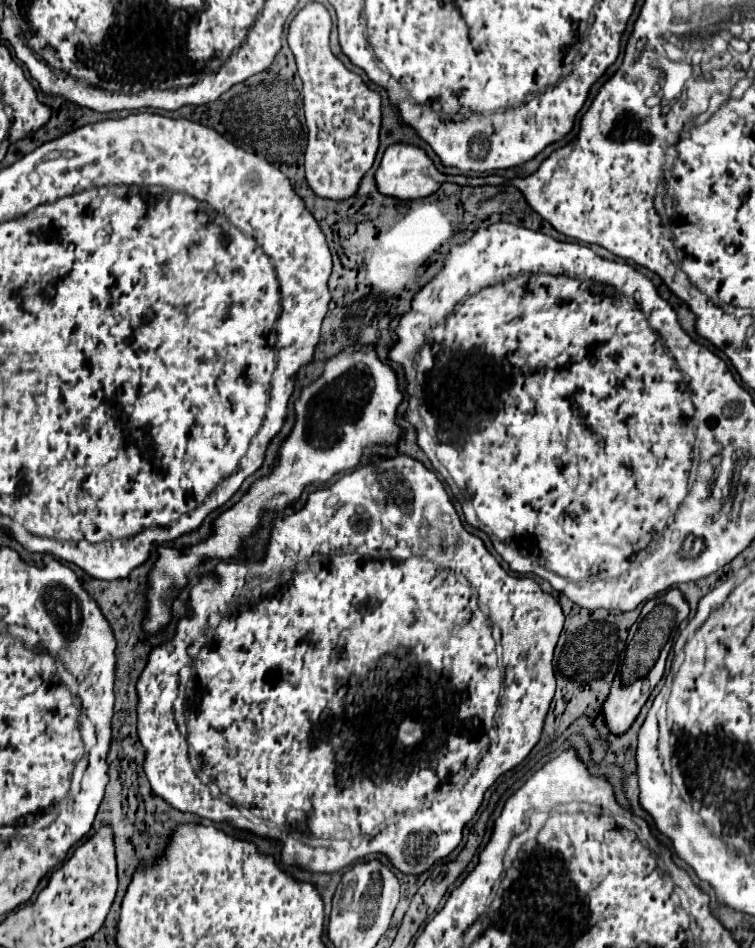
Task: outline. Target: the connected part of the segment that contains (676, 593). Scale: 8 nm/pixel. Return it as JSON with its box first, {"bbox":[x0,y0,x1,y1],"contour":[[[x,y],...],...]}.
{"bbox":[664,588,690,620],"contour":[[[670,588],[666,594],[664,594],[664,602],[668,602],[672,608],[676,608],[678,616],[682,616],[682,620],[688,618],[690,614],[690,604],[686,600],[686,596],[678,590],[678,588]]]}

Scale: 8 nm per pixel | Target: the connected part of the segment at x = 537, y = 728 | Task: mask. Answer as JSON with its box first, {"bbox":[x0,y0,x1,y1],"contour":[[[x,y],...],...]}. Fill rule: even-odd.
{"bbox":[136,456,564,874],"contour":[[[372,456],[372,458],[370,458],[370,460],[368,460],[368,464],[366,464],[366,466],[362,466],[362,468],[358,468],[358,470],[354,470],[354,472],[350,472],[350,474],[346,474],[346,478],[344,478],[344,476],[342,476],[342,478],[340,478],[340,480],[338,480],[338,482],[334,482],[334,484],[332,484],[332,486],[330,486],[330,488],[322,488],[322,490],[316,490],[316,492],[312,492],[312,494],[310,494],[310,498],[308,498],[308,502],[306,502],[306,508],[302,508],[302,510],[300,510],[300,512],[298,512],[298,514],[292,514],[292,516],[288,516],[288,518],[276,518],[276,520],[274,520],[274,530],[272,530],[272,540],[270,540],[270,548],[268,548],[268,560],[266,560],[266,562],[264,562],[264,564],[256,564],[256,562],[252,562],[252,564],[226,564],[226,562],[220,562],[220,564],[218,564],[218,568],[216,568],[216,576],[218,576],[218,578],[212,578],[212,576],[202,576],[202,578],[200,578],[200,582],[198,582],[198,584],[196,584],[196,586],[194,586],[194,588],[192,588],[192,592],[190,592],[190,604],[188,604],[188,608],[190,608],[190,614],[188,614],[188,616],[186,616],[186,618],[182,618],[182,620],[180,620],[180,622],[178,622],[178,630],[176,630],[176,636],[174,636],[174,640],[170,640],[170,642],[164,642],[164,644],[162,644],[162,646],[156,646],[156,648],[154,648],[154,650],[152,650],[152,652],[150,652],[150,658],[148,658],[148,666],[146,666],[146,668],[144,668],[144,672],[142,672],[142,674],[140,674],[140,680],[138,680],[138,684],[136,684],[136,688],[138,688],[138,696],[140,696],[140,702],[138,702],[138,736],[140,736],[140,742],[142,742],[142,744],[144,744],[144,748],[146,748],[146,762],[144,762],[144,770],[146,770],[146,776],[148,776],[148,780],[150,780],[150,784],[152,784],[152,790],[154,790],[154,794],[158,794],[158,796],[162,796],[162,798],[164,798],[164,800],[166,800],[166,802],[168,802],[168,804],[170,804],[170,806],[174,806],[174,808],[176,808],[176,810],[180,810],[180,812],[192,812],[192,814],[198,814],[198,816],[204,816],[204,818],[210,818],[210,820],[216,820],[216,822],[220,822],[220,820],[228,820],[228,822],[230,822],[230,824],[234,824],[234,826],[238,826],[238,828],[246,828],[246,830],[252,830],[252,832],[256,832],[256,834],[260,834],[260,836],[264,836],[264,834],[270,834],[270,836],[284,836],[284,838],[278,838],[278,840],[282,840],[282,842],[284,842],[284,850],[282,850],[282,862],[284,862],[284,864],[296,864],[296,866],[302,866],[302,868],[308,868],[308,870],[312,870],[312,872],[338,872],[338,870],[342,870],[342,868],[346,868],[346,866],[350,866],[350,864],[352,864],[352,862],[354,862],[354,860],[358,860],[358,858],[364,858],[364,856],[368,856],[368,854],[374,854],[374,852],[382,852],[382,854],[386,854],[386,856],[388,856],[388,858],[390,858],[390,862],[392,862],[392,864],[394,864],[394,866],[396,866],[396,868],[398,868],[398,870],[400,870],[400,872],[404,872],[404,874],[420,874],[420,872],[424,872],[424,870],[428,870],[428,868],[430,868],[430,866],[432,866],[432,864],[434,864],[434,862],[436,862],[436,860],[438,860],[438,858],[444,858],[444,856],[448,856],[448,854],[450,854],[450,852],[452,852],[452,850],[454,850],[454,848],[456,848],[456,846],[458,846],[458,842],[460,842],[460,840],[462,840],[462,828],[464,828],[464,826],[466,826],[466,824],[468,824],[468,822],[470,822],[470,820],[472,820],[472,816],[474,816],[474,814],[476,814],[476,810],[478,810],[478,806],[480,806],[480,802],[482,802],[482,796],[484,796],[484,792],[486,792],[486,788],[488,788],[488,786],[492,786],[492,784],[494,784],[494,782],[496,782],[496,778],[498,778],[498,776],[500,776],[500,774],[504,774],[504,772],[506,772],[506,770],[510,770],[510,768],[514,768],[514,766],[516,766],[516,764],[520,764],[520,762],[522,762],[522,760],[524,760],[524,758],[526,758],[526,756],[528,756],[528,754],[530,754],[530,750],[532,750],[532,748],[534,748],[534,746],[536,746],[536,742],[538,742],[538,740],[540,740],[540,732],[542,732],[542,724],[544,724],[544,716],[546,716],[546,712],[548,712],[548,706],[550,706],[550,702],[552,702],[552,696],[554,696],[554,688],[556,688],[556,678],[554,678],[554,670],[552,670],[552,654],[554,654],[554,646],[556,646],[556,642],[558,642],[558,636],[560,636],[560,632],[562,632],[562,624],[564,624],[564,614],[562,614],[562,608],[560,608],[560,604],[558,604],[558,600],[556,600],[556,598],[554,598],[554,596],[552,596],[552,594],[546,594],[546,592],[542,592],[542,588],[540,588],[540,586],[538,586],[538,582],[536,582],[536,580],[534,580],[534,578],[528,578],[528,576],[512,576],[512,574],[510,574],[510,572],[506,572],[506,570],[504,570],[504,568],[502,568],[502,564],[500,564],[500,562],[496,562],[496,558],[494,558],[494,556],[492,556],[492,554],[490,554],[490,552],[488,552],[488,548],[486,548],[486,544],[484,544],[484,542],[482,542],[482,538],[478,538],[478,536],[474,536],[474,534],[472,534],[472,532],[468,532],[468,530],[466,530],[466,528],[464,528],[464,524],[462,524],[462,520],[460,520],[460,516],[458,516],[458,512],[456,512],[456,510],[454,510],[454,506],[452,506],[452,502],[450,502],[450,496],[448,496],[448,494],[446,494],[446,490],[444,490],[444,486],[442,486],[442,482],[440,482],[440,480],[438,480],[438,478],[436,478],[436,474],[434,474],[434,472],[430,472],[430,470],[428,470],[428,468],[426,468],[426,466],[424,466],[424,464],[422,464],[422,462],[418,462],[418,460],[414,460],[414,458],[410,458],[410,456],[396,456],[396,458],[380,458],[380,456]],[[366,518],[376,518],[376,520],[382,520],[382,526],[384,526],[384,528],[382,528],[382,530],[380,530],[380,528],[376,528],[376,530],[374,530],[374,526],[372,526],[372,530],[370,530],[370,528],[368,528],[368,530],[366,530],[366,526],[364,526],[364,522],[366,522]],[[370,532],[372,532],[372,536],[374,536],[374,532],[376,532],[376,536],[384,536],[384,542],[394,542],[394,548],[396,548],[396,546],[398,546],[398,544],[400,544],[400,542],[406,542],[406,544],[408,544],[408,546],[406,546],[406,544],[400,544],[400,546],[398,546],[398,550],[394,550],[394,552],[388,552],[388,554],[386,554],[386,556],[382,556],[382,558],[376,558],[376,538],[366,538],[366,536],[370,536]],[[272,560],[278,560],[278,572],[276,572],[276,574],[272,574],[272,570],[276,570],[276,568],[272,568]],[[262,574],[268,574],[268,576],[266,576],[266,578],[262,578],[262,580],[260,580],[260,582],[258,582],[258,584],[256,584],[256,588],[254,588],[254,590],[252,590],[252,596],[248,596],[248,598],[246,598],[246,596],[240,596],[240,598],[238,598],[238,602],[234,602],[234,601],[235,601],[235,600],[236,600],[236,594],[242,594],[242,593],[243,593],[243,592],[244,592],[244,589],[245,589],[245,588],[246,588],[246,586],[248,586],[248,585],[247,585],[247,583],[250,583],[250,581],[247,581],[247,580],[251,580],[251,581],[256,581],[256,576],[262,576]],[[476,592],[478,592],[478,596],[480,596],[480,600],[482,600],[482,602],[484,602],[484,604],[486,604],[486,606],[488,606],[488,610],[484,610],[484,608],[480,608],[480,600],[476,600]],[[210,612],[218,612],[218,614],[220,614],[220,616],[224,616],[224,618],[222,618],[222,622],[220,622],[220,626],[218,626],[218,628],[216,628],[216,630],[212,630],[212,628],[210,628],[210,630],[208,630],[208,616],[210,616]],[[206,630],[208,630],[208,638],[212,638],[212,640],[214,640],[214,642],[216,642],[216,648],[214,648],[214,650],[204,650],[204,652],[200,652],[200,658],[198,658],[198,660],[194,660],[194,662],[196,662],[196,676],[198,676],[198,684],[200,684],[200,686],[202,686],[202,688],[198,688],[198,692],[200,692],[200,698],[198,698],[198,704],[196,704],[196,708],[192,708],[192,710],[194,710],[194,712],[196,712],[196,718],[194,718],[194,720],[192,720],[192,718],[190,718],[190,720],[188,720],[188,740],[186,740],[186,736],[184,736],[184,734],[182,734],[182,732],[180,732],[180,730],[178,730],[178,724],[176,724],[176,718],[174,718],[174,700],[176,700],[176,698],[178,698],[178,692],[180,692],[180,676],[178,676],[178,672],[180,672],[180,668],[184,668],[184,666],[190,666],[190,664],[192,664],[192,656],[190,656],[190,654],[188,654],[188,646],[192,646],[192,642],[194,642],[194,640],[196,640],[196,638],[198,638],[198,636],[202,636],[202,634],[206,634]],[[498,694],[499,694],[499,695],[504,695],[504,696],[502,696],[502,698],[500,698],[500,718],[498,718],[498,722],[496,722],[496,732],[498,732],[498,738],[496,738],[496,740],[494,740],[494,742],[492,742],[492,744],[490,744],[490,748],[488,748],[488,754],[484,754],[484,758],[482,758],[482,760],[480,760],[480,762],[478,762],[478,754],[480,754],[480,750],[482,750],[482,748],[484,748],[484,744],[486,744],[486,742],[488,742],[488,730],[490,730],[490,728],[492,728],[492,724],[494,724],[494,712],[496,712],[496,706],[498,706]],[[402,720],[412,720],[412,722],[416,722],[416,724],[418,724],[418,726],[420,726],[420,730],[422,730],[422,738],[420,738],[420,740],[418,740],[418,742],[416,742],[416,744],[414,744],[414,746],[404,746],[404,744],[402,744],[402,742],[400,742],[400,740],[398,740],[398,726],[400,726],[400,724],[402,724]],[[188,742],[190,742],[190,746],[192,746],[192,748],[194,748],[194,750],[196,750],[196,754],[198,754],[198,756],[200,756],[200,758],[202,758],[202,762],[204,762],[204,772],[206,772],[206,774],[208,774],[208,776],[212,776],[212,778],[214,778],[214,780],[216,780],[216,784],[218,784],[218,788],[220,788],[220,792],[222,792],[222,794],[224,794],[224,796],[228,796],[228,798],[230,798],[230,800],[232,800],[232,802],[224,802],[224,800],[222,800],[222,798],[220,798],[220,796],[216,796],[216,798],[212,798],[212,792],[210,792],[210,788],[208,788],[208,784],[202,784],[202,782],[200,782],[200,778],[198,778],[198,776],[196,776],[196,774],[194,774],[194,768],[192,768],[192,764],[190,764],[190,756],[188,756]],[[240,806],[244,806],[244,808],[250,808],[250,812],[252,812],[252,814],[254,814],[254,816],[260,816],[260,820],[270,820],[270,822],[272,822],[272,824],[244,824],[244,816],[242,816],[242,812],[240,812]]]}

